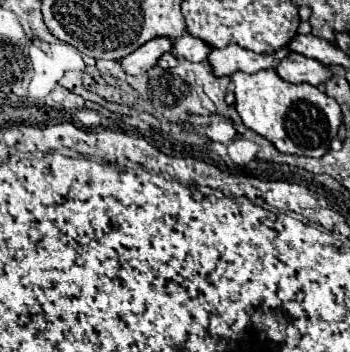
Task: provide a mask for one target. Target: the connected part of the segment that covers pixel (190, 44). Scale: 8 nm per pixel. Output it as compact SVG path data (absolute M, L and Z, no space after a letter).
M185 32L179 40L175 40L173 44L173 54L179 56L181 60L189 60L189 62L205 62L211 54L211 46L205 44L203 40L191 36L189 32Z

